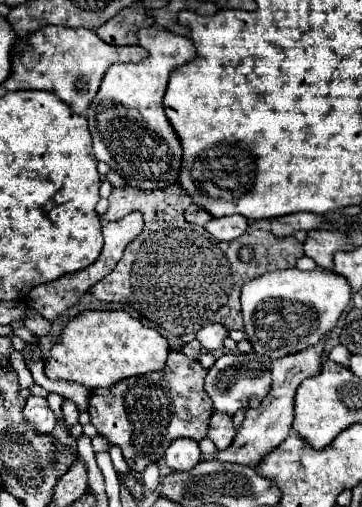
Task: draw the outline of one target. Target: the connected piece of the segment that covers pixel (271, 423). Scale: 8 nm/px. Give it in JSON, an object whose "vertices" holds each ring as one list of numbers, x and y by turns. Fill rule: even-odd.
{"vertices":[[326,333,326,337,314,347,306,347,300,353,294,353,294,355,272,361,272,389,270,389,268,397,260,403,258,409,248,409,246,419,244,419,242,427,238,429,238,433,234,437,234,443,226,451,218,451,216,457,214,457,216,461,254,467,254,465,258,465,258,461,266,453,276,449,290,435,290,425,292,425,292,419,294,419,296,389,306,377,316,377,322,371,322,363,324,363,322,361,322,351,324,351,324,345,326,345,328,337,330,337,330,333]]}

